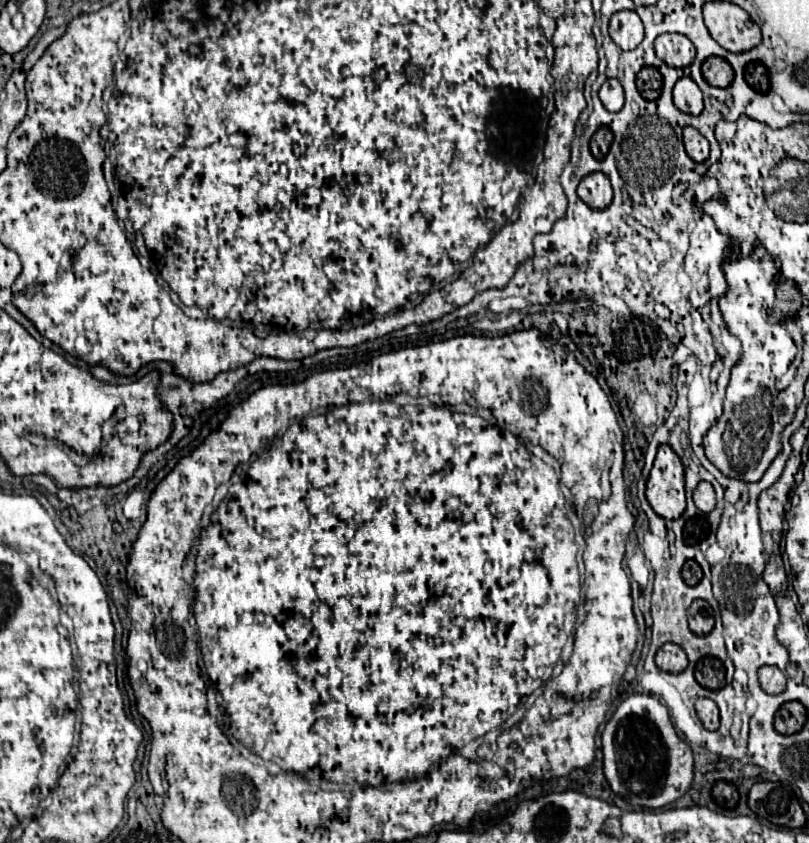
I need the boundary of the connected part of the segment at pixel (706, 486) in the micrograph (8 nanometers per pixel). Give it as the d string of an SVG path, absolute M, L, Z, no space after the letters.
M706 481L698 483L698 487L694 489L692 499L694 499L694 505L696 505L700 511L704 511L704 513L710 513L710 511L716 507L714 487L712 487L710 483L706 483Z

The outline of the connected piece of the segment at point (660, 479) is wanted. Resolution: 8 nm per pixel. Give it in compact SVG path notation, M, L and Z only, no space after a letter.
M660 445L650 479L646 483L650 507L664 519L676 519L686 509L684 467L670 445Z

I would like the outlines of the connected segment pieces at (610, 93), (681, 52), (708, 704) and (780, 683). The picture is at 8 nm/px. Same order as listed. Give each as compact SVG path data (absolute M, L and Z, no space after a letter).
M606 79L606 83L600 87L600 101L610 113L616 113L624 105L624 91L618 79Z
M680 33L660 35L654 43L656 55L670 67L688 67L696 57L692 41Z
M698 699L696 701L696 713L698 713L698 719L702 721L702 725L708 729L708 731L714 731L718 729L720 725L720 715L718 715L718 705L712 701L712 699Z
M762 667L758 671L758 677L760 677L760 687L766 691L766 693L782 693L784 691L784 685L786 685L786 675L778 669L778 667Z

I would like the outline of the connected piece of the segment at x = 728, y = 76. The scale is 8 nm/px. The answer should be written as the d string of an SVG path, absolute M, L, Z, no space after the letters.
M708 57L704 63L702 63L702 75L704 79L714 85L714 87L728 87L734 79L734 71L730 67L728 61L720 59L720 57Z

